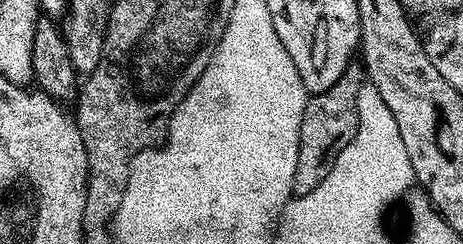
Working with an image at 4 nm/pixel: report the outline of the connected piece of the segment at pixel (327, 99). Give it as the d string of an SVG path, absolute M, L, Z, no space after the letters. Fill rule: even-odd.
M349 66L343 71L341 78L337 78L337 82L329 86L329 90L316 92L308 99L305 114L301 118L294 195L304 196L309 194L309 190L317 190L317 186L325 182L325 174L333 170L333 162L337 162L337 154L341 154L341 150L345 150L345 146L353 142L359 121L357 94L361 91L364 82L364 69L359 66Z

